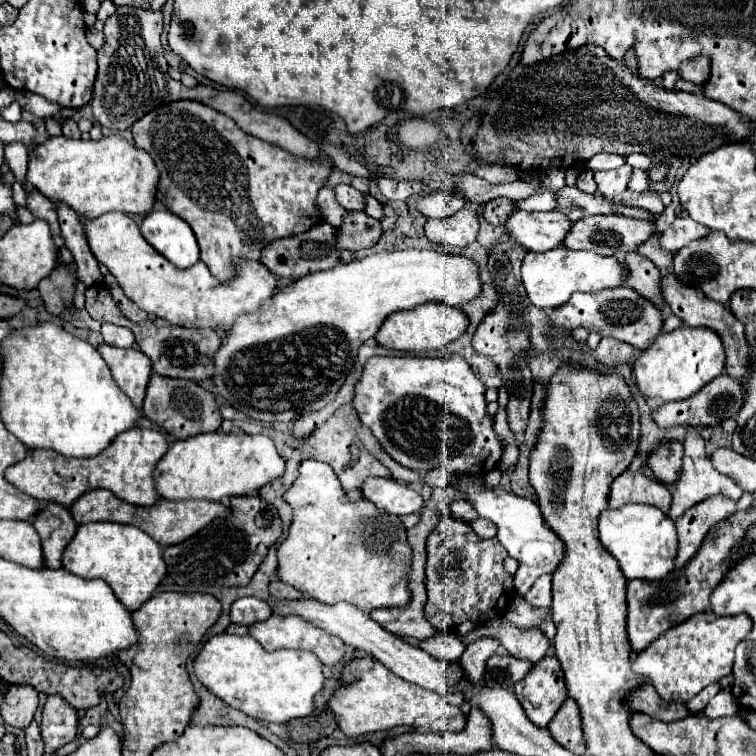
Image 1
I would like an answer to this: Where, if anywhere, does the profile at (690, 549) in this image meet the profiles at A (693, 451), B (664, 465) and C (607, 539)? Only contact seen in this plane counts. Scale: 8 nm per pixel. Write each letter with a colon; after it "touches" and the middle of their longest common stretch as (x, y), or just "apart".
A: touches (703, 500)
B: apart
C: touches (677, 544)

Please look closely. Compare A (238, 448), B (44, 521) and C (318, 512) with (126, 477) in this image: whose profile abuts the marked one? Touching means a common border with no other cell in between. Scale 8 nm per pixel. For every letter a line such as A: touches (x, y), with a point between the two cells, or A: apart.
A: touches (154, 472)
B: touches (57, 503)
C: apart

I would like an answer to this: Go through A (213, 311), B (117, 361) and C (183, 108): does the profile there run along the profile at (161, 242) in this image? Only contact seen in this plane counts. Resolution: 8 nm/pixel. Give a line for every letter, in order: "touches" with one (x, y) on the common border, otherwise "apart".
A: touches (162, 255)
B: apart
C: touches (189, 227)

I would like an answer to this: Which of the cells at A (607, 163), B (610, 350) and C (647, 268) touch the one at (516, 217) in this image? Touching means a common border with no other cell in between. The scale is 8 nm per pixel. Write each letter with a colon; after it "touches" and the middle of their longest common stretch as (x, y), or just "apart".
A: apart
B: apart
C: apart

